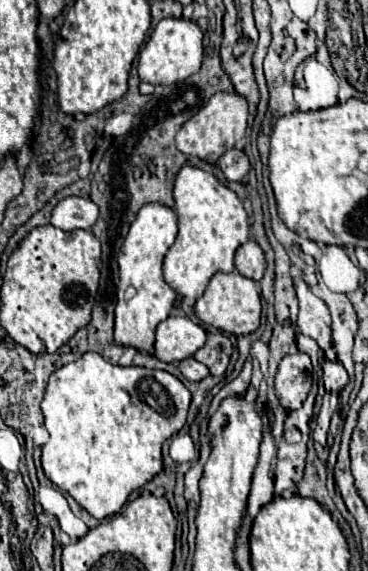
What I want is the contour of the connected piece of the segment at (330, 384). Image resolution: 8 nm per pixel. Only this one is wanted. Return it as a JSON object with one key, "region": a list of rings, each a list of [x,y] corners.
{"region":[[[324,361],[324,387],[326,391],[340,391],[348,383],[348,373],[340,361]]]}

